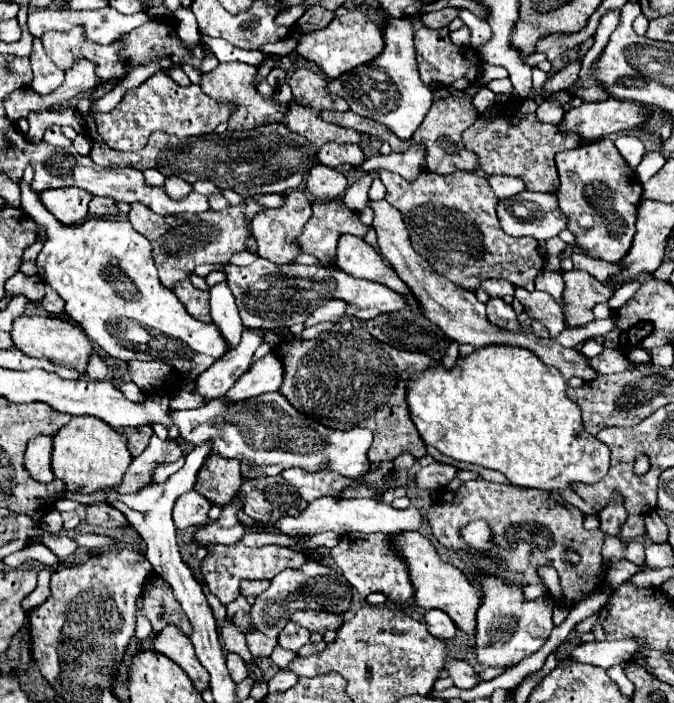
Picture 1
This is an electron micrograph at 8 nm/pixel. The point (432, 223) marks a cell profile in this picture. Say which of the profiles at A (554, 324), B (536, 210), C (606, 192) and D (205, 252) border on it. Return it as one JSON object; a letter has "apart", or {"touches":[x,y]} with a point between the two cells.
{"A":{"touches":[525,289]},"B":{"touches":[504,231]},"C":"apart","D":"apart"}

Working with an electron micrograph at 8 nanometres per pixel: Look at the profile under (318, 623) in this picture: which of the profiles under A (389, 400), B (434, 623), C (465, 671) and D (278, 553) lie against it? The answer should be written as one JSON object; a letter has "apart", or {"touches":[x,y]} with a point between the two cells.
{"A":"apart","B":"apart","C":"apart","D":"apart"}

